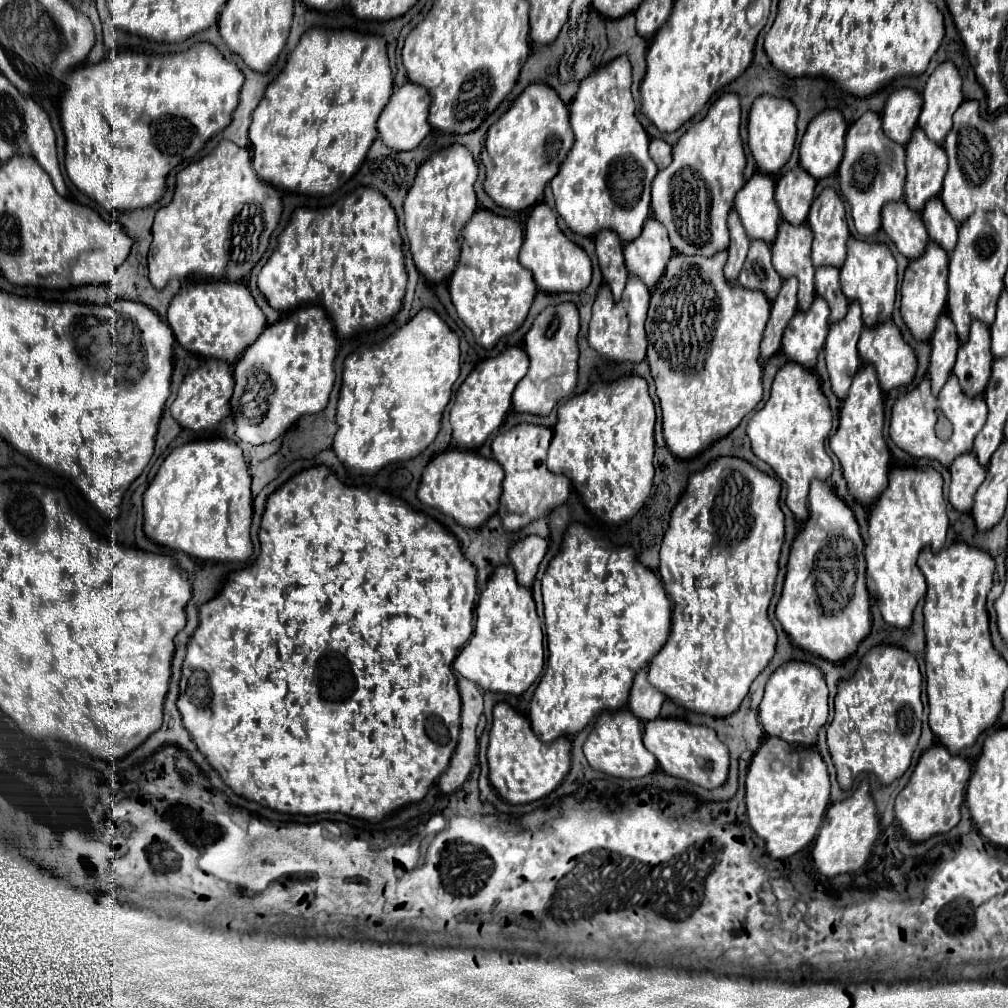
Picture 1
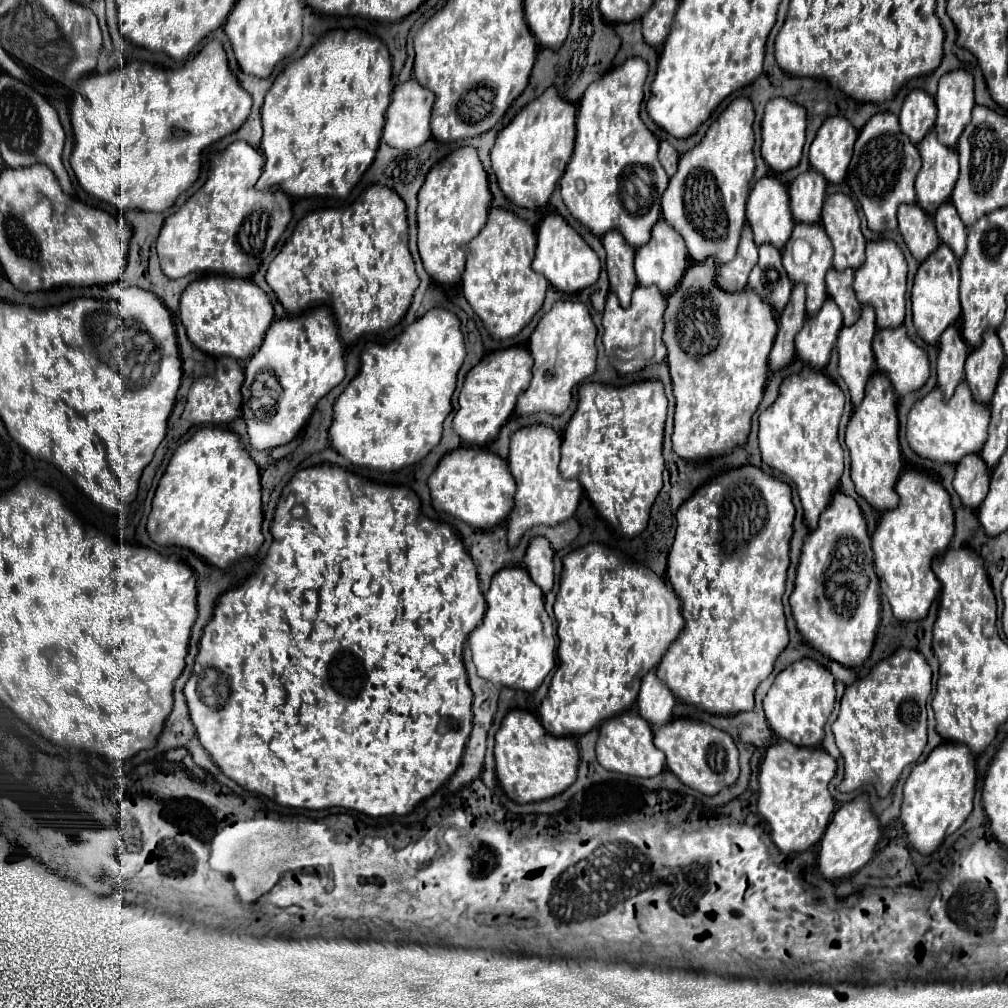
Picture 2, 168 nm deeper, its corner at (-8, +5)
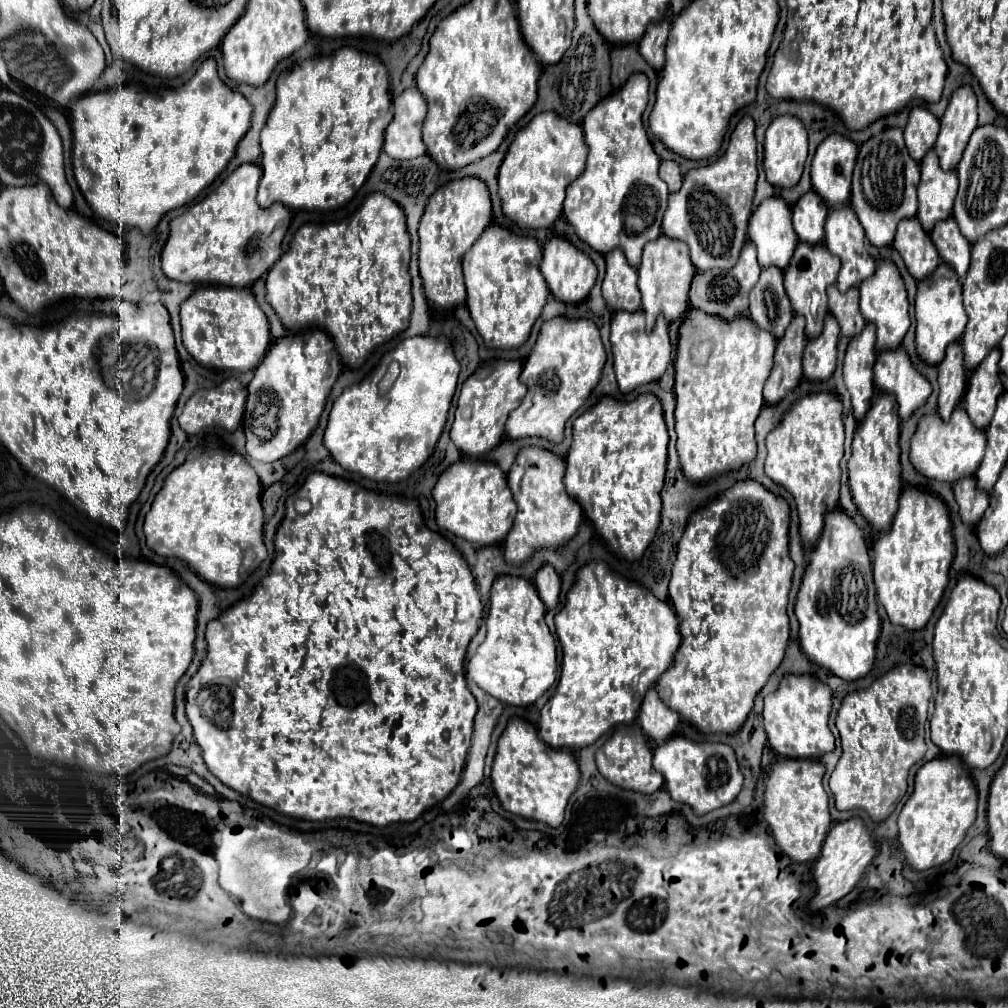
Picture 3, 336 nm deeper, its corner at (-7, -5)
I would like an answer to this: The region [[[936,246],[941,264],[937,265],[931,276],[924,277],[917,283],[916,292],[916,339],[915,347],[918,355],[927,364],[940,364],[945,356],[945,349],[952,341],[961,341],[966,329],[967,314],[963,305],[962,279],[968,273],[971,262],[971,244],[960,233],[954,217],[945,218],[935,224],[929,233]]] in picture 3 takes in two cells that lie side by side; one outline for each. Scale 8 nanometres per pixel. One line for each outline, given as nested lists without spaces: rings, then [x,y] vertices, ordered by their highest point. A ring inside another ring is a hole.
[[[954,217],[945,218],[935,224],[929,233],[936,246],[941,261],[947,262],[956,271],[959,278],[964,279],[968,273],[971,262],[971,244],[960,233]]]
[[[941,261],[931,276],[917,282],[916,292],[916,339],[918,355],[927,364],[940,364],[945,356],[945,349],[952,341],[961,341],[966,329],[967,314],[963,305],[963,283],[956,271],[947,262]]]

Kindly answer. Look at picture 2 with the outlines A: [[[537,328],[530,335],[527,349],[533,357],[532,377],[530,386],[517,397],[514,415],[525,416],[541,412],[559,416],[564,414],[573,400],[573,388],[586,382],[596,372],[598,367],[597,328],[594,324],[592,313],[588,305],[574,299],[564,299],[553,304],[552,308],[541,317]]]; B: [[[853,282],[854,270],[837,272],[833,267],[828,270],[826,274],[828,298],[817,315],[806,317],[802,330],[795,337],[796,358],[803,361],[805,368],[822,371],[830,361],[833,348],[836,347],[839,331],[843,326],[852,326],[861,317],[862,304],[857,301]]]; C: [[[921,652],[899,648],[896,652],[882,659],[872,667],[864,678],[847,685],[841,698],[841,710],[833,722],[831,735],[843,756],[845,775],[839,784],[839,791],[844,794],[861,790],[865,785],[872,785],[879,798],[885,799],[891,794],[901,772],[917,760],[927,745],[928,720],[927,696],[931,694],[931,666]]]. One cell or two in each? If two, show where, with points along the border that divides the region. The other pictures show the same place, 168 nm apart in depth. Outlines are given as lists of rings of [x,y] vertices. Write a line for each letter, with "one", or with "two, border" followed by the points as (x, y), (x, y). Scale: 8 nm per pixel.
A: one
B: two, border (828, 297), (838, 306), (844, 325)
C: one

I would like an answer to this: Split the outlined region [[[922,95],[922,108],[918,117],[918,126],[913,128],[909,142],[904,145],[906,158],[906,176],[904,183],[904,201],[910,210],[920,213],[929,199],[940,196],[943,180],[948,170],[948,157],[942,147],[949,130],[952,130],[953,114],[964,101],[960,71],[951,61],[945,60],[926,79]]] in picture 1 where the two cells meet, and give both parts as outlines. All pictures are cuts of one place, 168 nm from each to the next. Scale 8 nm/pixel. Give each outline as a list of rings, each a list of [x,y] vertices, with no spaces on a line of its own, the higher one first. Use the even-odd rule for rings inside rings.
[[[945,60],[926,79],[922,95],[922,108],[918,127],[934,143],[942,145],[952,130],[953,114],[964,101],[960,71]]]
[[[918,126],[913,128],[909,142],[904,145],[906,158],[906,176],[904,183],[904,201],[910,210],[920,213],[929,199],[940,196],[943,180],[948,170],[948,157],[942,145],[934,143]]]

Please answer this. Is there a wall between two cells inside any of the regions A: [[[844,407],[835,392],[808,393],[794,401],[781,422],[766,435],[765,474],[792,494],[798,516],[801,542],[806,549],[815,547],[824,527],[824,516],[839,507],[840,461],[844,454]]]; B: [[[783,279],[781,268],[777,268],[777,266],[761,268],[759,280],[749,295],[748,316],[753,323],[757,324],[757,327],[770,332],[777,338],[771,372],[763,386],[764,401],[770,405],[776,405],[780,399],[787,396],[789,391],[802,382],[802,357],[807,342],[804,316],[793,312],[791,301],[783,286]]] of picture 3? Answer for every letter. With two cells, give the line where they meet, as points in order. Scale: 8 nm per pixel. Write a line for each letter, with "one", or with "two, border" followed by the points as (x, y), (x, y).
A: one
B: two, border (795, 315), (787, 325), (786, 331), (777, 339)

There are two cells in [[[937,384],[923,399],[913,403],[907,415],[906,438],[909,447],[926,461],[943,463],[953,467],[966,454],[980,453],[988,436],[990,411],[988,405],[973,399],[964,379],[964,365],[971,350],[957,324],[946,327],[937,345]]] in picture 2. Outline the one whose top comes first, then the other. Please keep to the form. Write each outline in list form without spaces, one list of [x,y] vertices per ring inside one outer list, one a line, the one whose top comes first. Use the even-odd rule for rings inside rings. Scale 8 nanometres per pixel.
[[[957,324],[946,327],[937,345],[939,360],[936,361],[937,384],[944,400],[953,396],[956,386],[964,381],[964,365],[971,350]]]
[[[964,380],[956,386],[953,396],[947,401],[936,387],[923,399],[914,402],[907,415],[906,438],[911,450],[922,459],[954,467],[966,454],[981,452],[988,436],[989,424],[988,405],[979,404],[973,399],[969,385]]]

